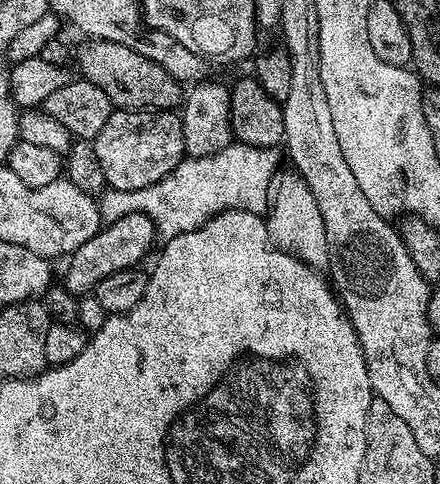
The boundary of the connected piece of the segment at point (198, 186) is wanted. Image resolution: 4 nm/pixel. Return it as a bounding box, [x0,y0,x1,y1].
[97,144,281,240]

